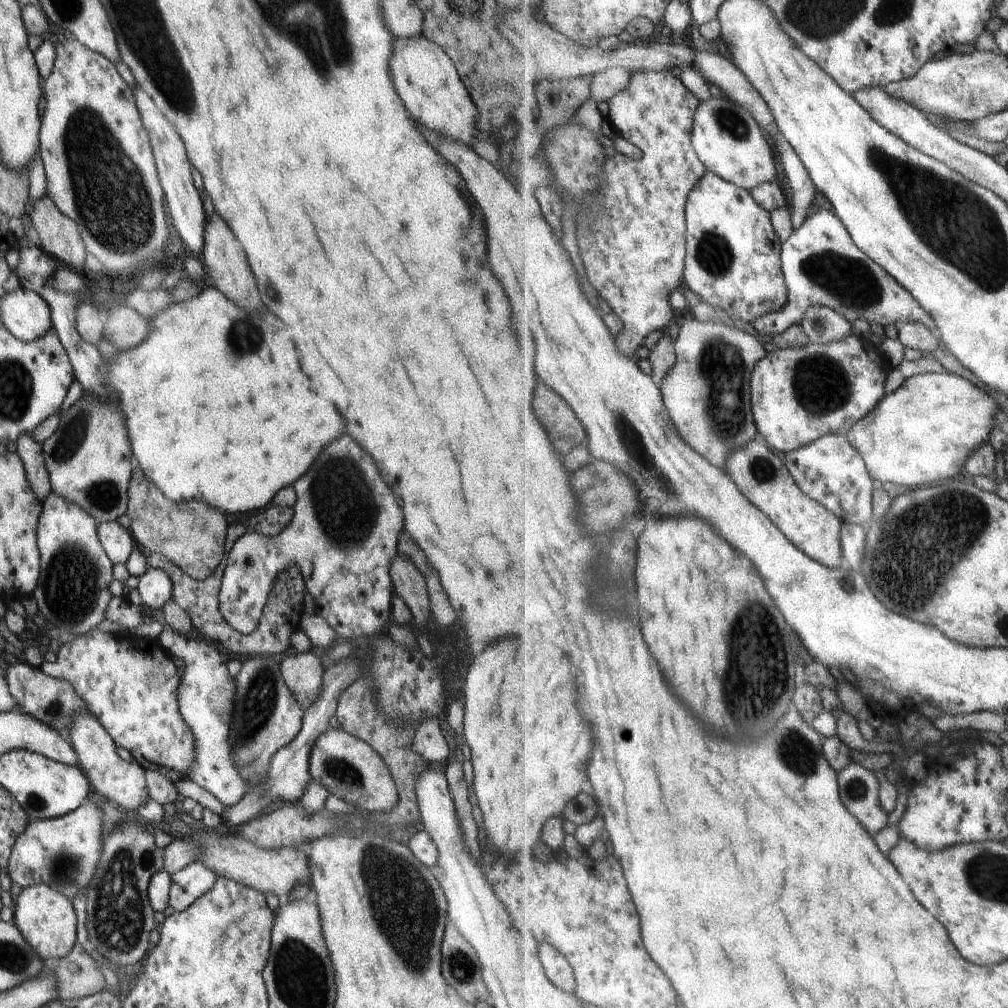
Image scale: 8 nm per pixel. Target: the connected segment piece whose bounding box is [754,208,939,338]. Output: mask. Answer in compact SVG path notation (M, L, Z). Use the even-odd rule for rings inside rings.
M815 208L808 215L802 228L795 230L789 239L784 242L782 262L785 279L789 284L791 295L784 310L777 313L768 313L761 316L754 326L761 334L776 335L786 333L795 325L802 325L806 313L815 306L827 306L843 314L851 323L858 318L865 318L870 324L878 323L886 326L904 326L909 322L921 322L935 333L938 333L937 320L922 306L922 303L903 285L892 276L880 263L868 256L853 239L846 223L828 208Z

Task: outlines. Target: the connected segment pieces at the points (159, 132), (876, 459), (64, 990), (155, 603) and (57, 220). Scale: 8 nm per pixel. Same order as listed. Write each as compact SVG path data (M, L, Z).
M138 84L133 88L135 105L140 113L144 128L150 137L151 149L154 155L157 175L163 188L163 194L166 196L166 204L170 210L173 224L183 240L184 247L188 253L200 254L203 249L204 221L206 213L204 206L198 195L198 190L194 187L192 175L190 174L191 162L187 157L185 144L178 134L176 127L166 120L164 114L156 103L142 90Z
M948 371L926 373L906 379L898 392L886 394L874 412L854 425L848 437L865 457L873 477L882 483L892 482L900 490L904 486L938 484L944 478L956 478L960 468L967 466L973 452L990 443L996 418L1002 420L1004 412L988 390Z
M78 942L68 956L58 959L54 974L57 976L58 998L81 999L107 988L105 976L92 957Z
M149 568L140 577L137 587L142 605L158 609L171 599L173 582L171 576L161 568Z
M48 195L34 201L32 212L29 215L31 216L31 226L36 230L38 242L40 242L40 247L44 252L47 252L54 259L58 258L58 260L66 262L70 268L79 269L84 266L87 250L78 225L69 216L66 216Z

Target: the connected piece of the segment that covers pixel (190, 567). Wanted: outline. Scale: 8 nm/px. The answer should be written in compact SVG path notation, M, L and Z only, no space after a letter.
M134 463L129 482L126 515L131 520L128 528L136 545L146 554L160 553L167 556L176 566L192 578L204 580L216 570L226 551L226 517L223 512L202 501L172 502L150 482Z

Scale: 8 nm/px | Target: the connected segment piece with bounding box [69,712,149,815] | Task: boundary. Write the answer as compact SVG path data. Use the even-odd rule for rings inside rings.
M90 712L77 713L73 719L69 739L77 754L78 767L90 781L93 795L116 803L118 806L122 806L124 810L136 815L138 808L149 798L144 768L135 760L126 762L120 758L116 752L116 743Z

